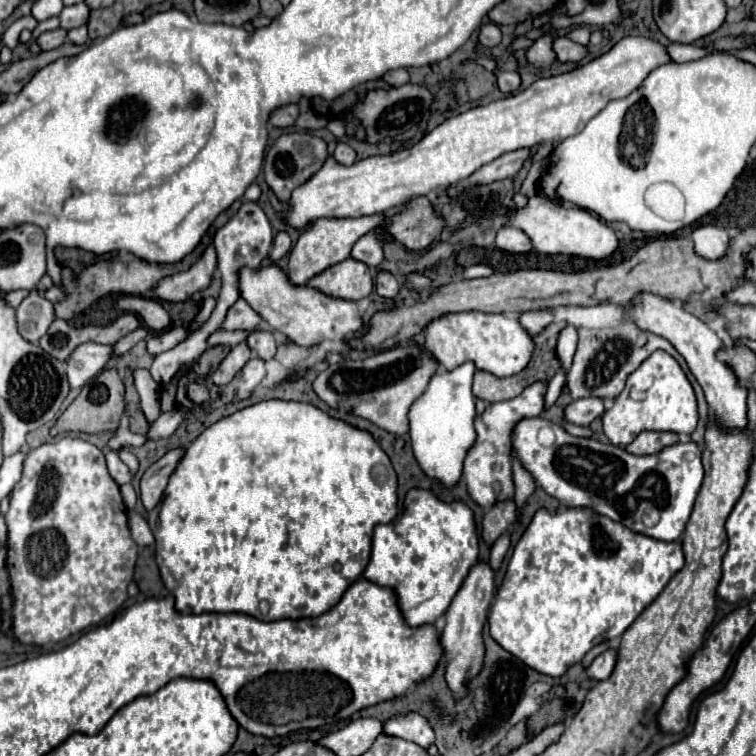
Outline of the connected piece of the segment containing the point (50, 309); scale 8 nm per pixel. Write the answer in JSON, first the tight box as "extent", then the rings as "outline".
{"extent":[16,291,54,343],"outline":[[[34,291],[16,309],[16,319],[20,335],[30,343],[38,343],[54,321],[54,305]]]}

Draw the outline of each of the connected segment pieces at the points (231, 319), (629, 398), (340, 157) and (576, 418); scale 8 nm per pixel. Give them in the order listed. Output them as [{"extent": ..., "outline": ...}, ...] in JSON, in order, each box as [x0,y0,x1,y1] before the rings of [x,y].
[{"extent":[222,299,262,331],"outline":[[[238,299],[230,309],[222,323],[222,329],[242,329],[242,331],[254,331],[262,323],[262,317],[244,301]]]},{"extent":[602,351,698,447],"outline":[[[654,351],[642,365],[626,379],[624,391],[614,399],[610,411],[602,417],[606,437],[620,447],[626,447],[642,431],[672,431],[690,435],[698,423],[698,405],[694,389],[678,365],[666,351]]]},{"extent":[332,143,356,165],"outline":[[[338,143],[336,151],[332,153],[332,157],[340,163],[340,165],[352,165],[356,161],[356,151],[348,145],[348,143]]]},{"extent":[564,397,604,425],"outline":[[[596,397],[578,399],[564,409],[564,421],[574,425],[590,425],[596,417],[602,415],[602,411],[604,411],[602,399],[596,399]]]}]

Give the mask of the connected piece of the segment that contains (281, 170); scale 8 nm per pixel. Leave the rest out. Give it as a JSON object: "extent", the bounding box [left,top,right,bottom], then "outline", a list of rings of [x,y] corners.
{"extent":[264,133,328,205],"outline":[[[286,133],[282,135],[274,147],[268,149],[266,159],[264,159],[264,179],[268,183],[268,187],[276,193],[278,201],[288,205],[290,203],[290,193],[306,183],[328,159],[328,145],[324,139],[310,135],[310,133]]]}

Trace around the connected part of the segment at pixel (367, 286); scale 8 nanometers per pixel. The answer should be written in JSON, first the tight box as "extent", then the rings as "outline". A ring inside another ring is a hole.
{"extent":[308,257,372,299],"outline":[[[352,257],[332,265],[330,269],[324,269],[322,273],[314,275],[308,281],[310,287],[340,299],[362,299],[368,297],[372,291],[372,275],[368,265],[362,265],[362,261],[354,261]]]}

